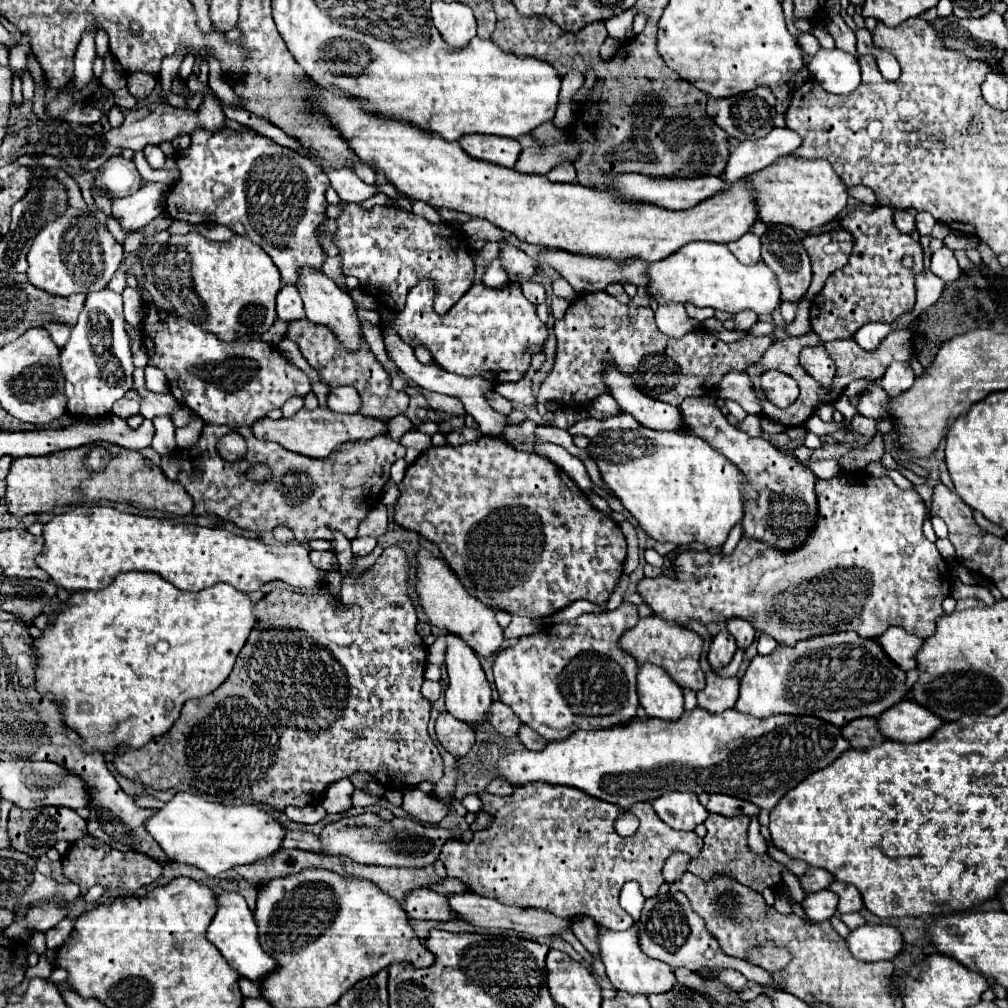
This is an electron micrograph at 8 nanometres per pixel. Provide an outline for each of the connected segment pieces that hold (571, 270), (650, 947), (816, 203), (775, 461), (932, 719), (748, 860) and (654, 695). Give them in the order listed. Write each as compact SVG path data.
M543 248L537 256L537 260L541 264L551 266L553 270L557 270L579 294L589 294L589 292L599 292L605 290L607 284L611 282L633 282L635 286L645 286L647 284L647 276L645 270L649 266L649 262L641 262L641 260L633 260L629 264L619 264L615 260L609 258L591 258L591 256L577 256L577 254L567 254L563 250L551 250L551 248Z
M669 892L669 894L657 894L649 900L645 900L645 906L641 910L641 918L637 922L639 930L639 946L641 950L655 960L663 960L665 964L677 968L685 966L691 972L699 972L701 968L733 968L741 972L747 980L763 982L765 986L771 986L771 974L763 968L757 968L745 960L727 958L723 950L719 950L719 944L711 934L707 934L707 928L703 926L703 920L691 910L691 904L687 902L687 896L683 892Z
M791 154L777 158L771 166L745 176L753 188L759 220L765 224L785 224L795 230L809 232L833 220L847 206L847 186L835 174L827 160L805 160Z
M699 396L685 398L679 406L683 410L683 418L687 418L687 434L703 438L719 450L729 462L733 462L739 472L745 476L747 486L743 488L745 498L745 516L743 528L749 538L755 538L755 528L763 528L763 542L779 548L791 550L803 544L809 532L815 526L817 518L817 498L815 498L815 476L797 460L785 456L779 448L775 448L765 438L751 438L749 434L731 426L725 414L715 406L715 396Z
M903 700L899 706L891 706L891 710L879 714L879 730L887 734L887 740L903 744L929 738L941 724L941 718L915 704L913 700Z
M711 814L705 820L707 836L703 840L703 850L699 856L695 856L689 864L689 872L699 876L705 882L715 880L717 876L729 876L733 880L739 880L739 884L749 886L755 892L763 892L765 888L779 888L783 884L781 872L783 864L775 862L767 853L753 854L747 846L747 828L749 818L747 816L735 816L735 818L723 818L719 814Z
M643 664L637 674L637 692L649 718L679 720L683 716L683 690L675 686L663 668Z

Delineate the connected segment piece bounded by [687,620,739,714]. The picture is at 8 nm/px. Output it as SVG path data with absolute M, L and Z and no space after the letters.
M695 620L688 623L687 628L695 631L705 640L700 666L706 675L706 685L703 690L697 692L697 706L707 710L709 714L719 714L723 710L729 710L735 706L737 696L739 696L739 680L737 678L719 678L708 663L707 654L710 649L712 637L705 626Z

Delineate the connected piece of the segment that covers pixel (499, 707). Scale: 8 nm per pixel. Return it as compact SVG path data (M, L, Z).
M493 702L491 706L491 714L489 714L489 722L491 726L503 736L503 738L513 738L519 732L519 718L515 716L515 712L511 708L507 708L503 702Z

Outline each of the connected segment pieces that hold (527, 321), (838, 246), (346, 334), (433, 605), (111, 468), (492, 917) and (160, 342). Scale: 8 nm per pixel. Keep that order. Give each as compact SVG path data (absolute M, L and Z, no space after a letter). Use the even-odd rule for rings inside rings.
M423 279L419 282L407 296L407 306L399 314L395 314L395 330L399 336L409 344L409 346L425 346L431 354L433 360L443 366L443 370L459 374L459 376L483 376L485 380L493 384L501 382L519 382L527 370L531 368L531 358L533 354L543 350L543 344L549 336L547 324L543 324L535 312L535 306L523 296L521 284L505 284L503 288L487 288L485 284L473 284L467 294L445 314L439 316L433 310L433 298L435 298L435 288L432 280Z
M833 230L819 236L805 236L803 246L811 258L813 282L807 292L807 300L813 300L823 290L827 278L847 264L853 250L853 238L849 230Z
M301 270L299 282L297 282L297 290L299 290L301 298L303 298L307 320L311 320L315 324L323 324L329 330L333 330L335 338L343 346L347 346L347 350L351 350L351 352L359 350L359 346L363 342L363 330L361 330L361 322L357 318L355 304L353 304L351 296L347 292L339 290L335 286L335 282L329 280L323 272L313 272L313 270Z
M419 548L417 552L417 584L415 592L419 596L419 604L425 610L429 622L449 634L459 634L477 654L493 656L503 644L503 630L495 620L495 610L487 608L483 602L467 594L467 590L459 584L455 574L449 570L443 558L433 556L429 550Z
M79 446L63 452L53 452L49 456L25 456L11 462L7 482L5 504L9 514L27 516L51 512L57 506L111 500L111 502L129 502L149 510L161 510L167 514L185 516L193 510L193 502L189 494L183 490L179 482L171 482L165 478L159 466L145 460L139 452L113 446L113 458L109 460L109 452L105 452L107 462L97 464L89 462L89 456L95 446Z
M463 892L463 894L451 894L447 896L449 908L457 914L459 920L465 920L473 926L479 928L505 928L505 930L517 930L517 932L527 932L531 936L561 936L565 930L571 928L571 920L559 918L551 912L545 910L527 910L527 908L517 908L517 906L505 906L497 900Z
M147 300L147 310L143 316L143 344L147 348L149 362L147 366L161 368L169 380L171 394L179 404L191 408L195 414L203 418L207 424L227 424L227 426L251 426L255 420L267 416L267 412L281 408L293 396L305 396L311 390L309 378L293 366L289 360L281 356L275 346L269 346L261 340L249 342L223 342L215 334L205 332L201 326L187 322L175 312L165 312L155 308L151 300Z

